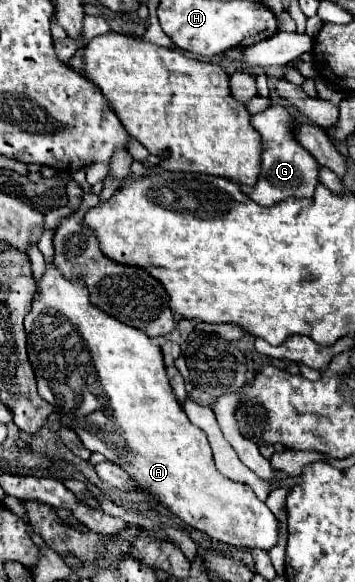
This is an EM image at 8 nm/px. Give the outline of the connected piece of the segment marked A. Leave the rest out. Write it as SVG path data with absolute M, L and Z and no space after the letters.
M47 264L39 282L31 312L25 316L25 332L39 394L55 408L55 416L61 424L71 428L87 450L99 452L107 462L121 466L129 474L129 482L135 490L145 492L173 516L217 542L261 550L269 550L277 544L277 518L247 484L229 480L217 472L205 432L189 422L169 386L161 350L145 332L137 332L137 328L129 328L105 316L105 312L97 312L97 308L89 304L85 288L81 288L77 280L65 280L55 264Z

